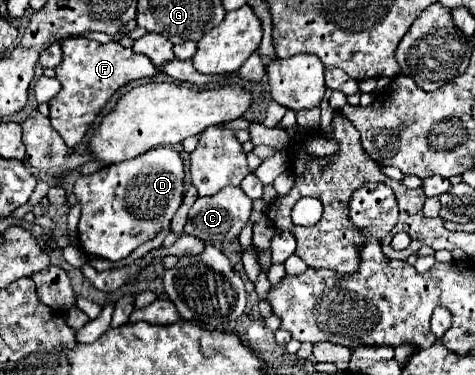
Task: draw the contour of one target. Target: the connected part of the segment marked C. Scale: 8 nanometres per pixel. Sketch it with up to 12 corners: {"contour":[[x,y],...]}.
{"contour":[[229,186],[197,198],[185,234],[205,244],[239,236],[251,200]]}

